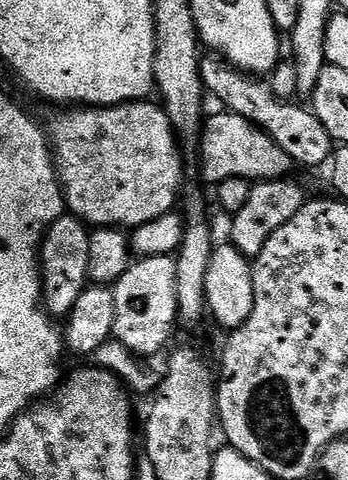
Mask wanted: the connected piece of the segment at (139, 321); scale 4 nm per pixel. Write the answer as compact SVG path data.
M171 256L138 258L112 289L116 300L114 338L136 356L160 353L174 334L174 322L179 321L175 259Z

